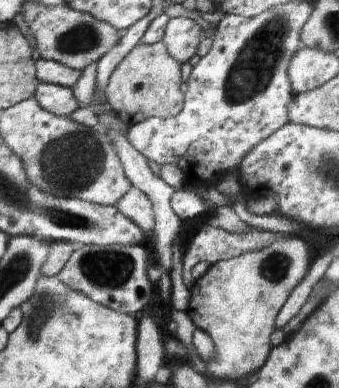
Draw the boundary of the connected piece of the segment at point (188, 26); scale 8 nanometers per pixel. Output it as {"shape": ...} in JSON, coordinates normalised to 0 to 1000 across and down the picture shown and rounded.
{"shape":[[[525,41],[501,46],[490,62],[481,106],[501,142],[546,165],[581,137],[593,95],[596,75],[572,52]]]}

